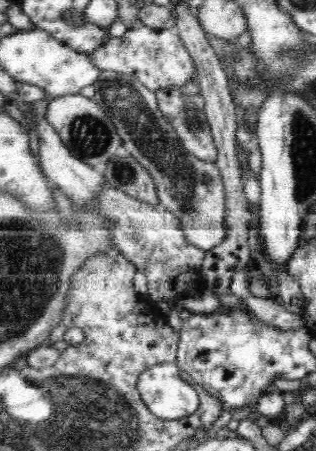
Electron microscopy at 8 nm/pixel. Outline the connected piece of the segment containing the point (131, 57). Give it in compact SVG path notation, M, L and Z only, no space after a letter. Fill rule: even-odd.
M136 25L121 37L107 37L100 48L88 52L94 65L105 71L116 71L132 75L150 91L168 89L168 86L182 86L196 76L197 65L179 36L179 30L172 28Z

